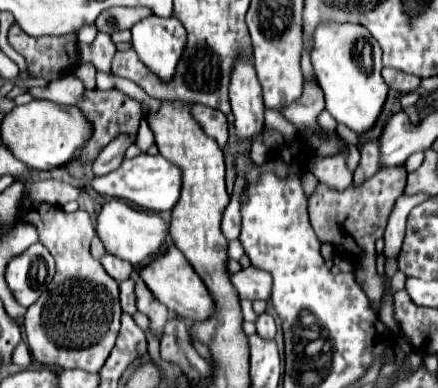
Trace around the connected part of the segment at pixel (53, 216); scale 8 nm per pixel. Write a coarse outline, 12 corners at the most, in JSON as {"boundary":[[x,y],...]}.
{"boundary":[[22,202],[56,260],[24,318],[34,360],[98,372],[118,282],[90,256],[88,212]]}

